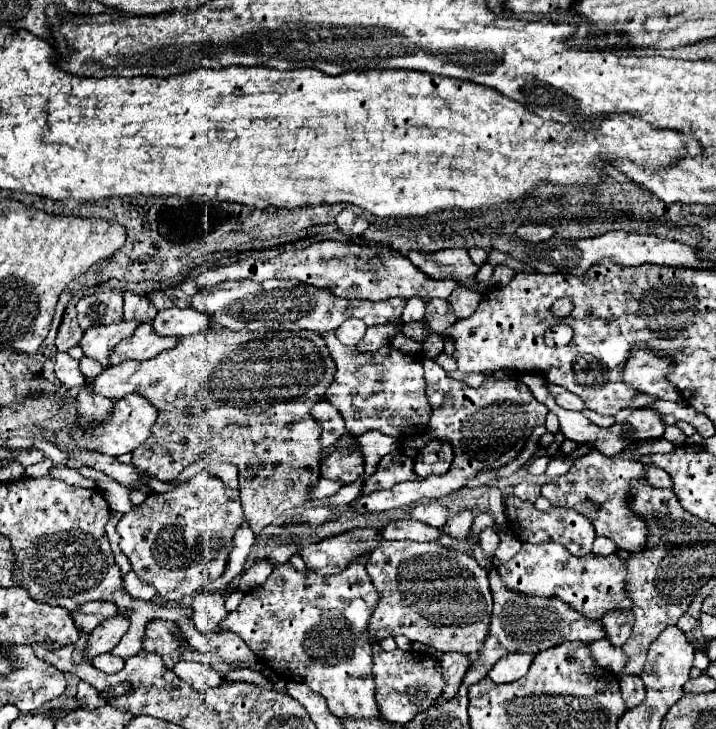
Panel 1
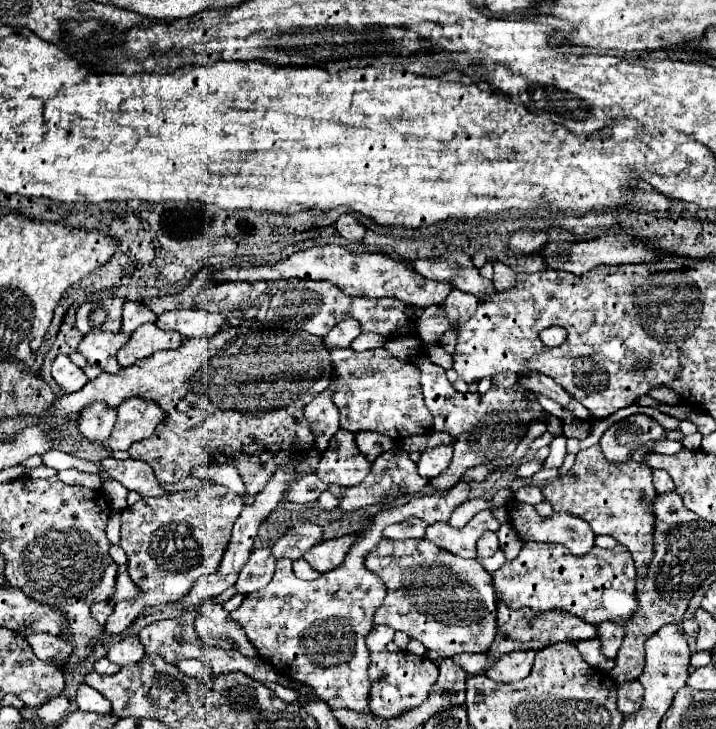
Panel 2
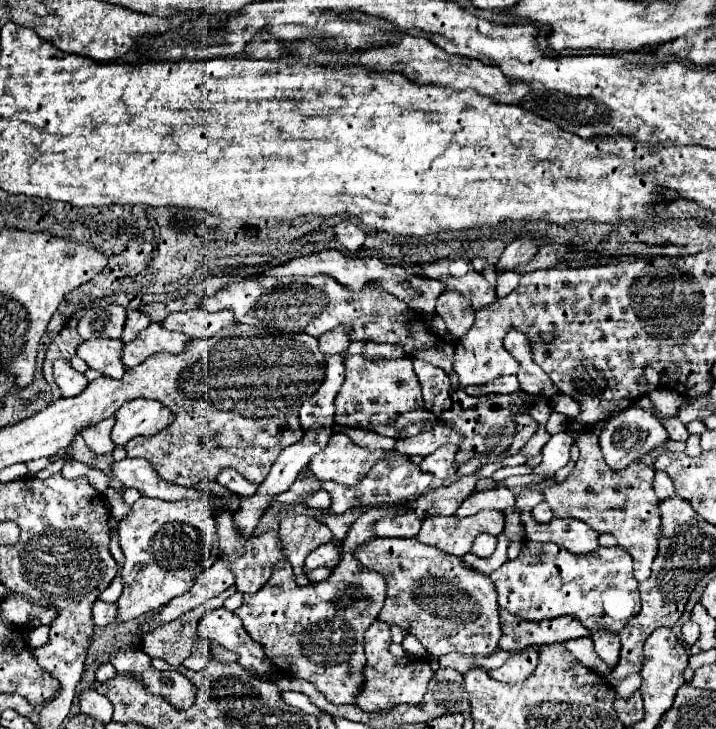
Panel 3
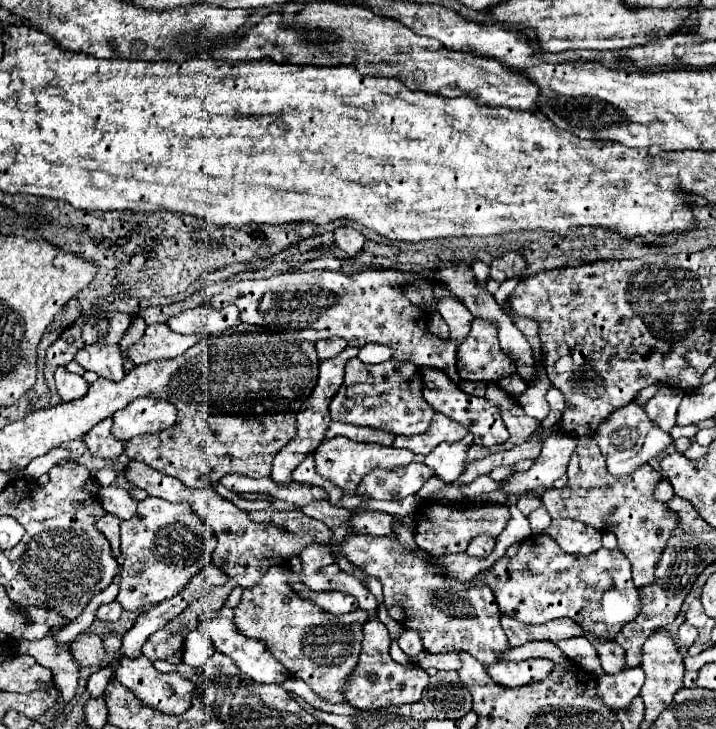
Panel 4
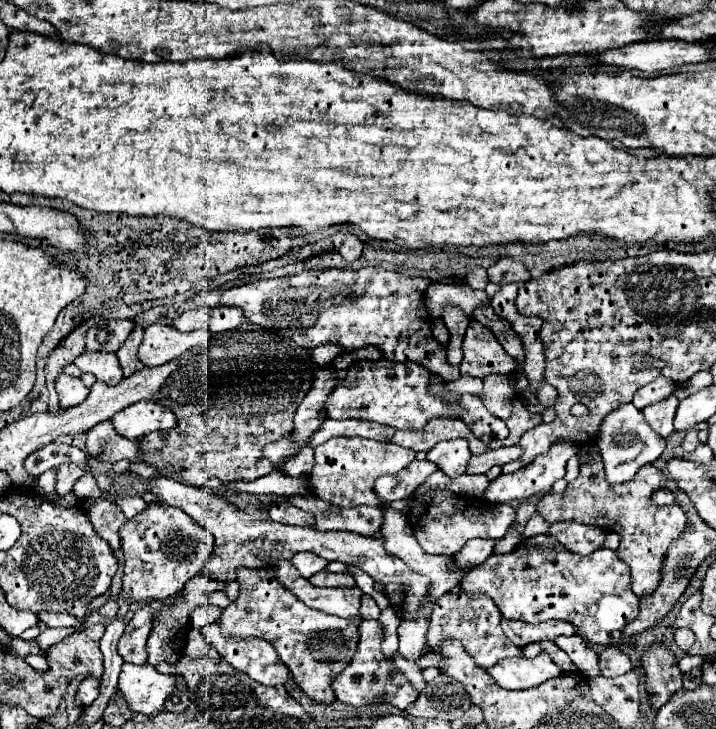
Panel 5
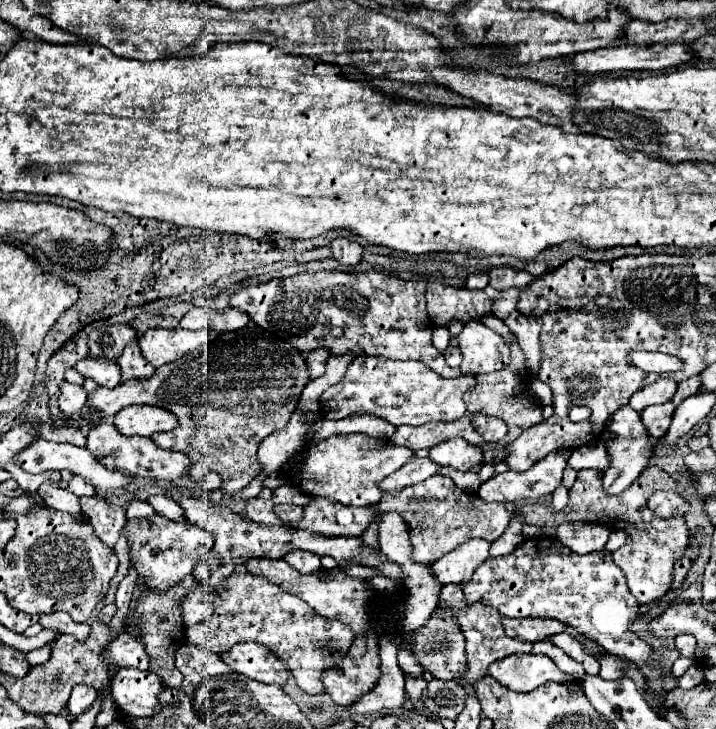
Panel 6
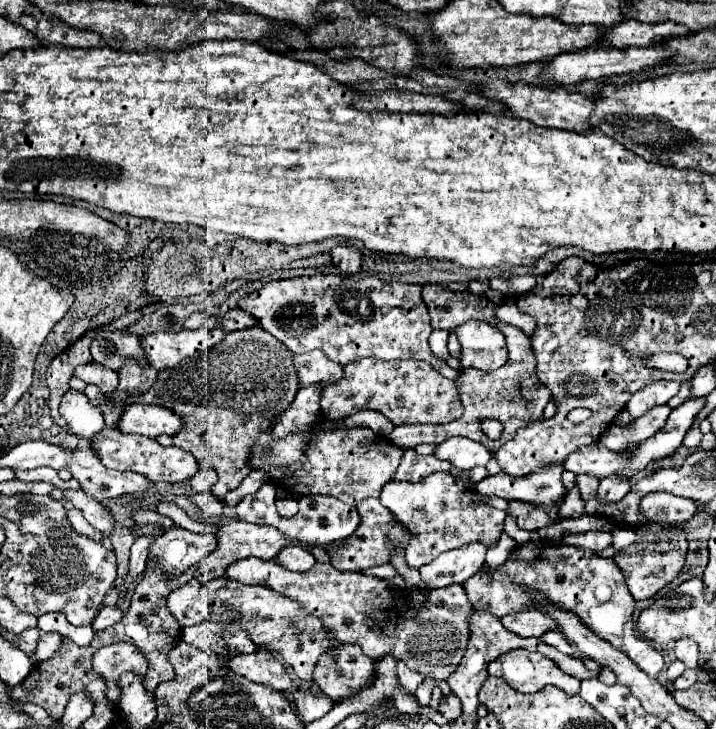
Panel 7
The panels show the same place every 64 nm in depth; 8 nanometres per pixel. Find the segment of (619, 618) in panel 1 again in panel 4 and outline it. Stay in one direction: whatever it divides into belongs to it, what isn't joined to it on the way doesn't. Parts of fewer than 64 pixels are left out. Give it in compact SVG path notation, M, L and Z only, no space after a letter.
M598 640L596 652L602 660L602 668L606 674L616 674L624 670L624 650L614 640Z

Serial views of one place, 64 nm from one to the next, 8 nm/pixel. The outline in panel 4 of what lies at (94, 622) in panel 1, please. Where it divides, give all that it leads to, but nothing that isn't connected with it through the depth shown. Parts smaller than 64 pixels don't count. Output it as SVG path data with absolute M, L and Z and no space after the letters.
M112 602L112 604L102 604L98 610L96 610L96 620L100 622L118 622L122 614L122 608L118 602Z

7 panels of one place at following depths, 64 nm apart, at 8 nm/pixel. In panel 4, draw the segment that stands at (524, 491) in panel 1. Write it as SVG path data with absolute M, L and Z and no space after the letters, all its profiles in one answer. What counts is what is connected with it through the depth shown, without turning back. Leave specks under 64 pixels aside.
M526 492L526 494L522 494L520 498L518 498L518 508L522 510L522 514L524 516L528 516L534 508L538 508L542 502L540 502L540 498L538 498L538 494L536 492Z

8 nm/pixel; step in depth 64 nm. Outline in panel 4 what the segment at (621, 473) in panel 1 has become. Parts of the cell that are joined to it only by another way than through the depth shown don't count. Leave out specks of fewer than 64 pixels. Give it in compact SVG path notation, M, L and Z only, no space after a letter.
M592 436L578 438L576 452L580 456L578 474L570 478L564 488L544 490L542 504L548 508L552 518L582 520L600 532L614 532L620 550L632 564L634 584L638 588L650 584L656 570L656 558L660 558L660 552L664 550L668 536L672 536L672 528L676 526L676 518L668 514L664 504L650 494L660 480L660 472L650 468L650 464L642 464L632 474L620 478L612 476L606 470L604 456L600 454L600 448Z

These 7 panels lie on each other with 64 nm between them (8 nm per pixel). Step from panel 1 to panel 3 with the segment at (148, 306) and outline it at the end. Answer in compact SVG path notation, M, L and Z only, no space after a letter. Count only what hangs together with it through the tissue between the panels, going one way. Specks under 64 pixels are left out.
M126 310L126 326L124 326L124 332L122 332L122 340L124 342L130 342L130 340L134 340L134 336L144 328L144 326L148 326L152 320L150 320L150 316L146 316L144 312L140 312L140 310Z

